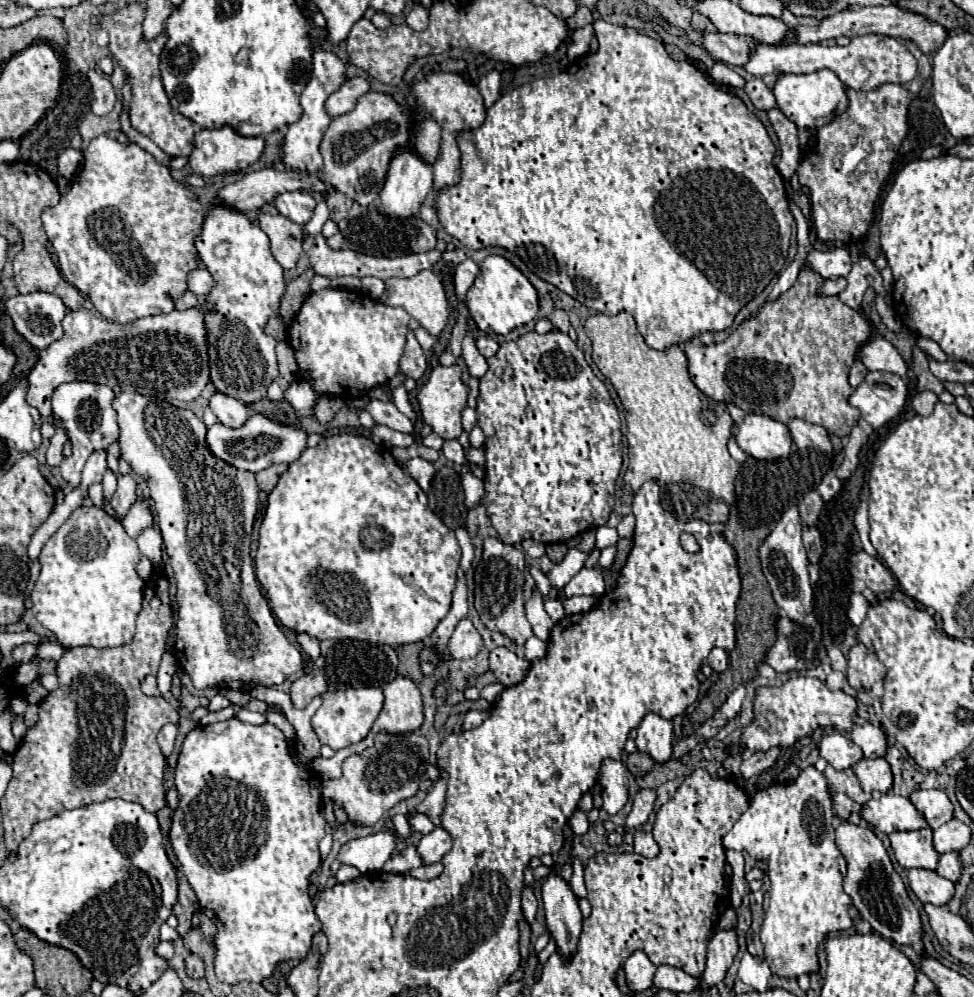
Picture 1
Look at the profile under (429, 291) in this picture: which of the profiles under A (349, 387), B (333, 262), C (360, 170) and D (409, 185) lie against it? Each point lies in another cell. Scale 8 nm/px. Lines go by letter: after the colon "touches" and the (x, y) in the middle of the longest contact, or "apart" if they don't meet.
A: touches (395, 306)
B: touches (408, 277)
C: apart
D: apart

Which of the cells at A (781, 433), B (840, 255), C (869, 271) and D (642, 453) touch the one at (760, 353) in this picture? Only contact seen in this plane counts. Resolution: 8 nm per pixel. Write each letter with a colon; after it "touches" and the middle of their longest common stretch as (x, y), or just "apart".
A: touches (767, 415)
B: touches (815, 271)
C: touches (846, 304)
D: touches (695, 384)

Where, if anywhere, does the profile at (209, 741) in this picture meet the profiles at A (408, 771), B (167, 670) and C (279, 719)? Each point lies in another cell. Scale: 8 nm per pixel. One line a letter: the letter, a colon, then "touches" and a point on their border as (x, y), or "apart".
A: touches (320, 788)
B: apart
C: touches (280, 731)

